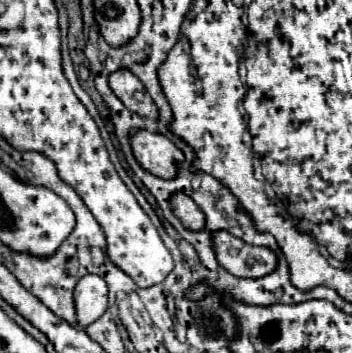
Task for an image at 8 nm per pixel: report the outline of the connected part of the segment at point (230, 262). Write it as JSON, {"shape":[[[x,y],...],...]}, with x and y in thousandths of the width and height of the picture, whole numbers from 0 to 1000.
{"shape":[[[602,694],[619,745],[670,785],[750,785],[784,756],[784,722],[756,700],[716,700],[716,717],[648,717],[642,694]]]}

